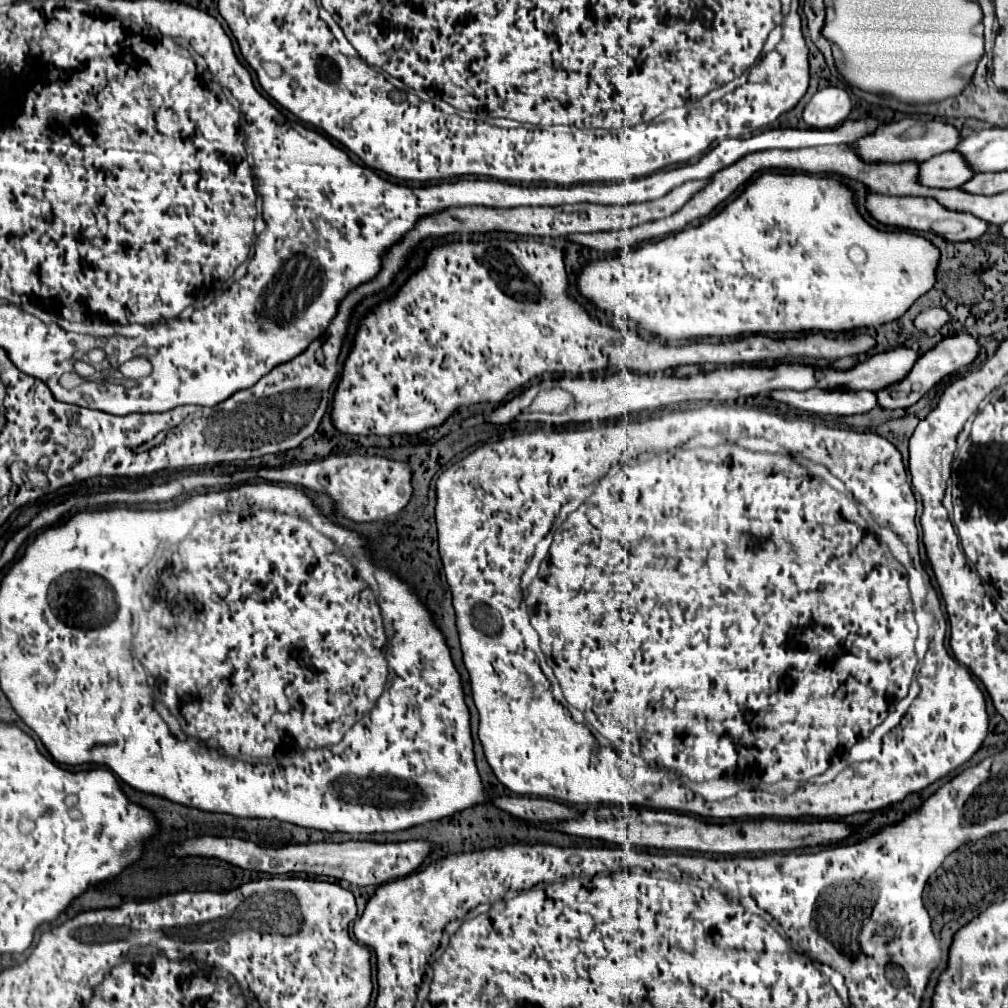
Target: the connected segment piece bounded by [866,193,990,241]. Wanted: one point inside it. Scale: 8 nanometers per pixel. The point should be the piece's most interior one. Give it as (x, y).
(917, 213)

